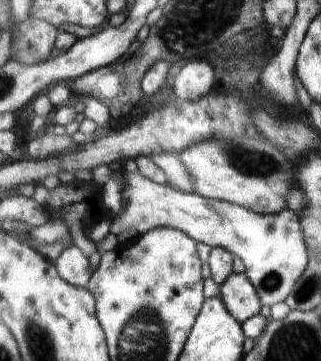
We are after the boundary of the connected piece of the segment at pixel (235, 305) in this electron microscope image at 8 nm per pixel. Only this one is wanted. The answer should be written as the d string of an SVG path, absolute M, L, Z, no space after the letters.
M231 274L229 280L219 286L219 296L225 300L225 306L229 312L245 326L247 320L259 316L263 308L263 300L259 298L259 292L255 284L245 274Z

